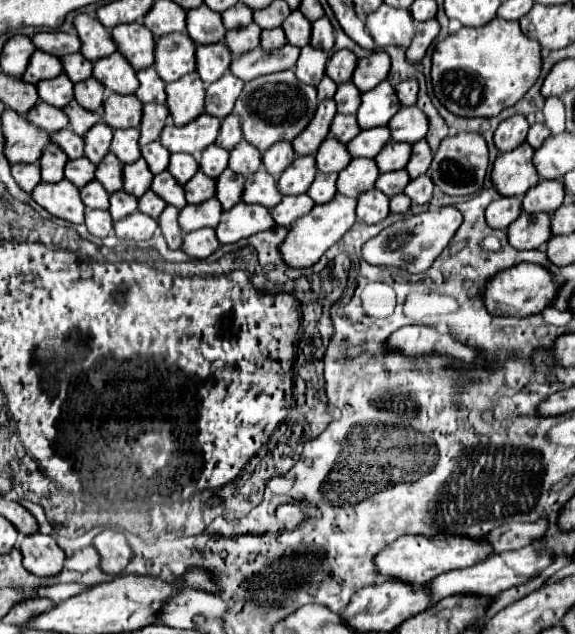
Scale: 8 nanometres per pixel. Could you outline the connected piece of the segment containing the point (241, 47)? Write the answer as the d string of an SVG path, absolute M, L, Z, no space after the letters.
M251 23L247 27L227 31L225 33L225 45L229 47L229 51L233 55L243 55L245 51L259 47L259 35L261 35L261 27Z

